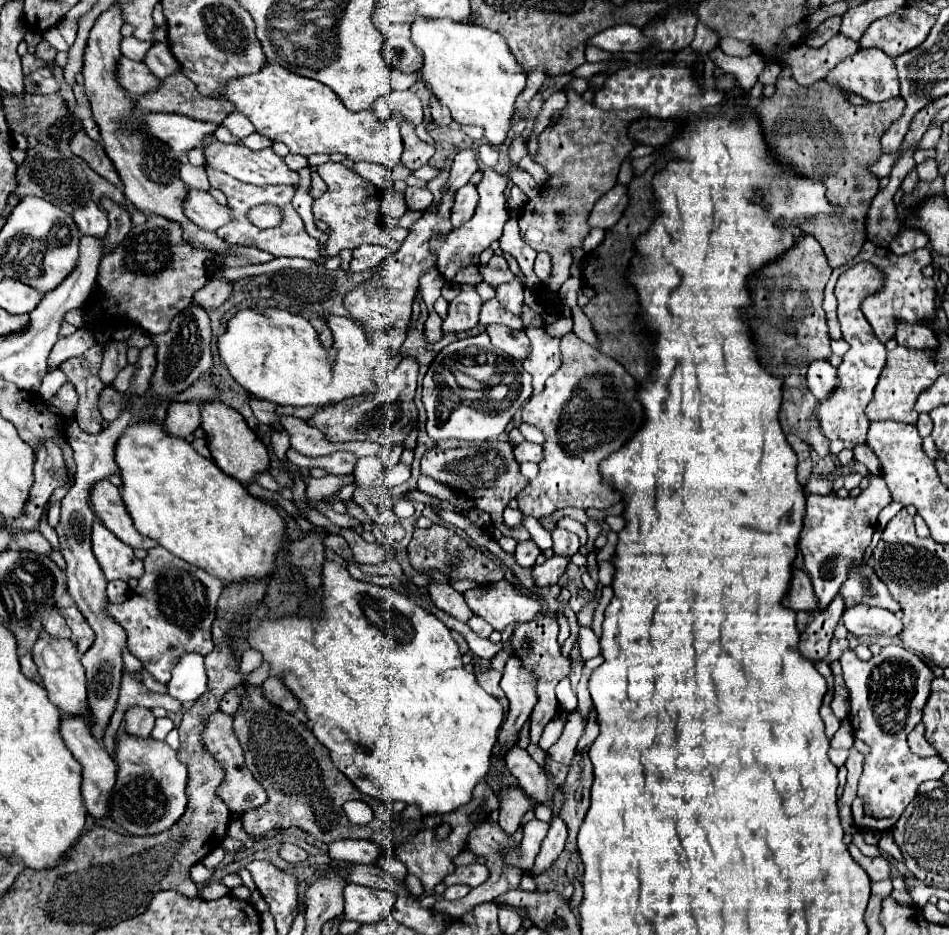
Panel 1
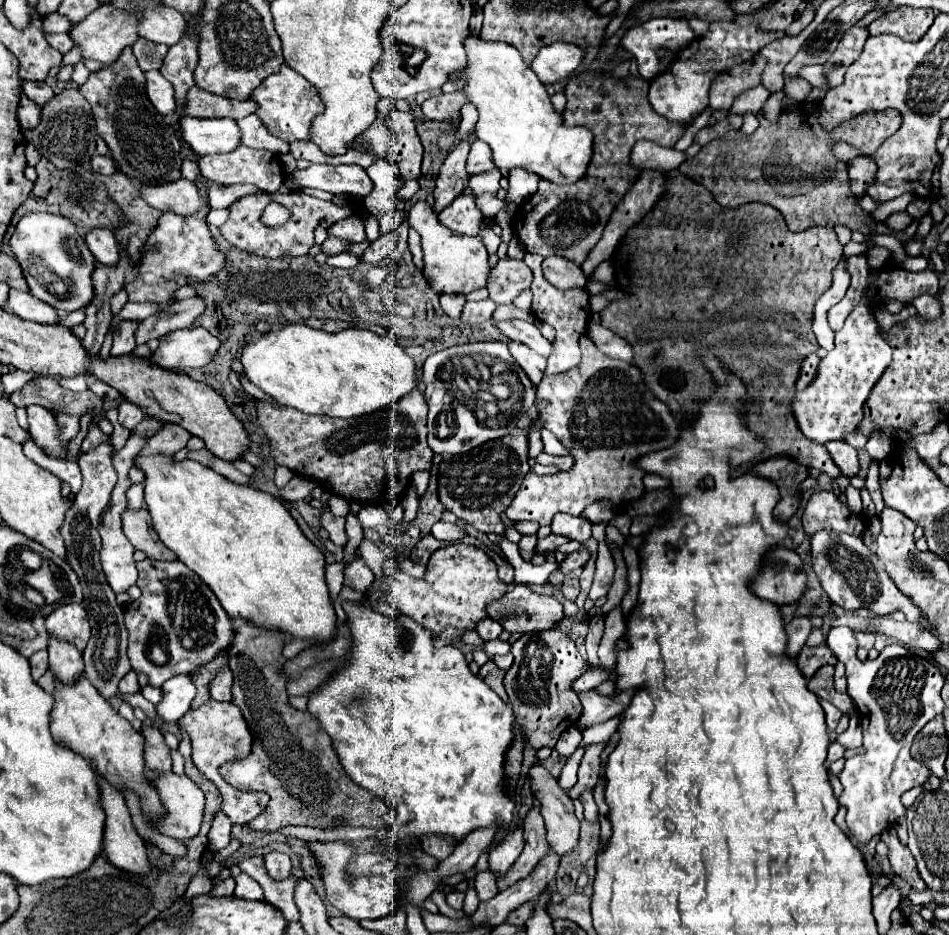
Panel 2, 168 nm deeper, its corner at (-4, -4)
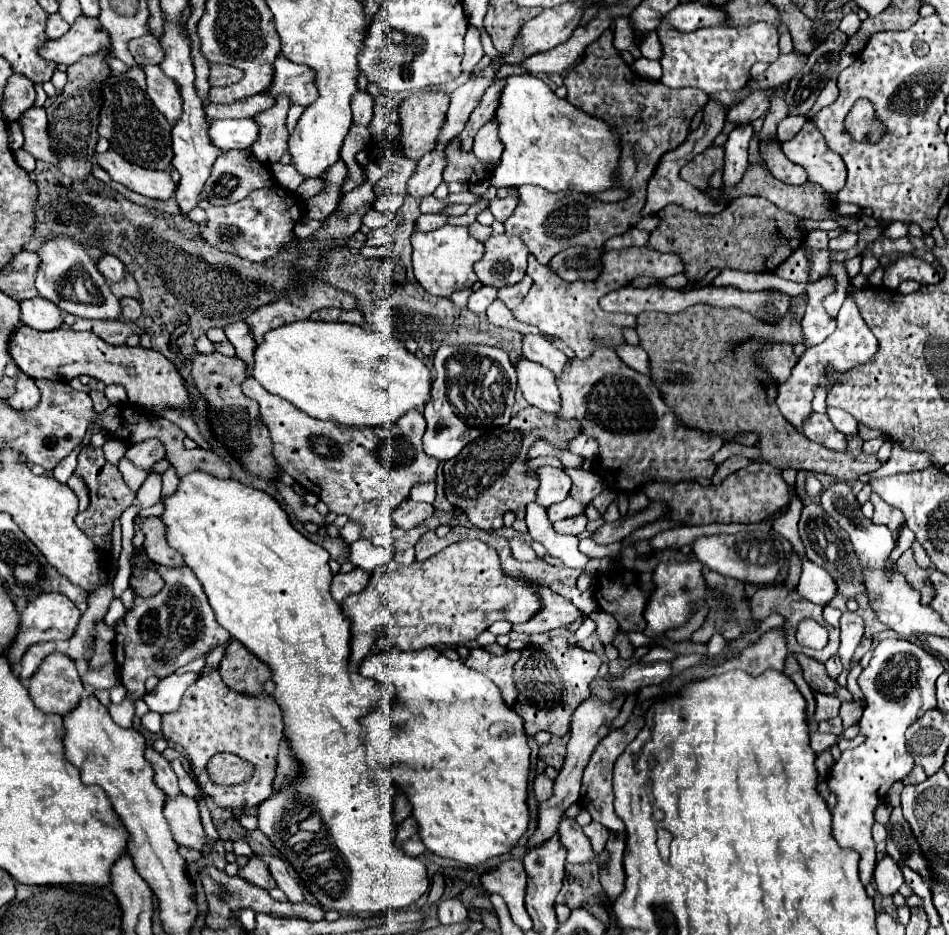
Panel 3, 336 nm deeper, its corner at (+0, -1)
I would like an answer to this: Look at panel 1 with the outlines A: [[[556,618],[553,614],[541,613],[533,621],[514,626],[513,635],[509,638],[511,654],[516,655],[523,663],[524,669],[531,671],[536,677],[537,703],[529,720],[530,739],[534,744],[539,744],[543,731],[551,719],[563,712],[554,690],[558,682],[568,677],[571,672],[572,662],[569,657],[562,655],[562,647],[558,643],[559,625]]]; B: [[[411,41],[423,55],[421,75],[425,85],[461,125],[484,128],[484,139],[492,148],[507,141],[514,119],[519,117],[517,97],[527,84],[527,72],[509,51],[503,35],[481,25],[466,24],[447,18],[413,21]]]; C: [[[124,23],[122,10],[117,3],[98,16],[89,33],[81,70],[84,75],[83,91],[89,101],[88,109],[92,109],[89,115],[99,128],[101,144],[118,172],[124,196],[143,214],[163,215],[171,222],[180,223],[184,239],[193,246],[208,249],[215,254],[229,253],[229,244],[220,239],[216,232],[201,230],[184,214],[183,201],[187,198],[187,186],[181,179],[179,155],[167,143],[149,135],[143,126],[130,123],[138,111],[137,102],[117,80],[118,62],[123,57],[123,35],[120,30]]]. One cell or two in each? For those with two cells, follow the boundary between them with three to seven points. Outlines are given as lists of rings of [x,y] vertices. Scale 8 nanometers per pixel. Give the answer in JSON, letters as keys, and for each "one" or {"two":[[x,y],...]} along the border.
{"A":"one","B":"one","C":"one"}

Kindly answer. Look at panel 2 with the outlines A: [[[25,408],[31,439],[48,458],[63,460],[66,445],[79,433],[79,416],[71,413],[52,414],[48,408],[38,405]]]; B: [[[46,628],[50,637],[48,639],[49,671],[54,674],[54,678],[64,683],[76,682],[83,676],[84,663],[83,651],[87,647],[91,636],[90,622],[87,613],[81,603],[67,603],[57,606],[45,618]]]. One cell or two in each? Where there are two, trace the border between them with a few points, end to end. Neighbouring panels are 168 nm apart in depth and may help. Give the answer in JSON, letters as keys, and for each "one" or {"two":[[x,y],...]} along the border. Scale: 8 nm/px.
{"A":{"two":[[55,414],[54,416],[59,426],[60,439],[65,445]]},"B":{"two":[[50,636],[69,640],[82,652]]}}

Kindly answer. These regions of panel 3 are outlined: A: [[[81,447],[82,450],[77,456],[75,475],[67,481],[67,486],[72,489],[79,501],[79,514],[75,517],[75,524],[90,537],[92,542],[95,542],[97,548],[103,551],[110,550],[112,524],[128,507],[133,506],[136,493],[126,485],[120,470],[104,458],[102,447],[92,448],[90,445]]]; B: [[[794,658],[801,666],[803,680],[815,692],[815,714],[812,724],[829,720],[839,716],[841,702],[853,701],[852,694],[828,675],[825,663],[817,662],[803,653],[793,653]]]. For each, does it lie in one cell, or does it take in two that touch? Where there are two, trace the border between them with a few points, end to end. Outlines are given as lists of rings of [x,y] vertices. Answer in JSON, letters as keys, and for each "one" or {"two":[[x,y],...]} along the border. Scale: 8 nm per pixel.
{"A":{"two":[[74,475],[77,475],[82,480],[88,490],[87,507],[79,511]]},"B":{"two":[[815,693],[833,694],[841,701]]}}

